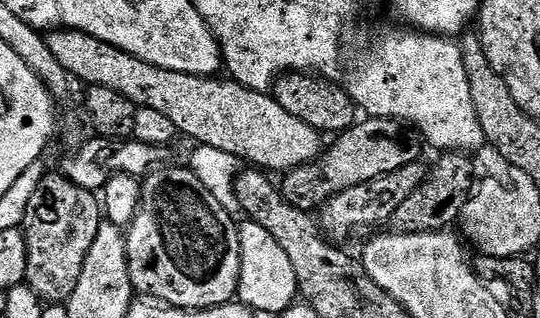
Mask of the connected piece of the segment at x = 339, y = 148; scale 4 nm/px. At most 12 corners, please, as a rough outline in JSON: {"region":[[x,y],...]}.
{"region":[[363,117],[285,171],[288,204],[317,211],[356,184],[419,161],[423,139]]}

